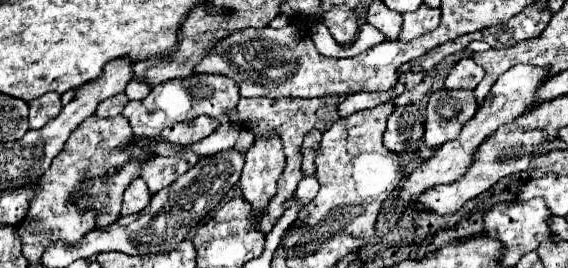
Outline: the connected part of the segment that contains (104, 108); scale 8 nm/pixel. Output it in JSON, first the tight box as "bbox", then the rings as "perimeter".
{"bbox":[95,92,127,118],"perimeter":[[[121,92],[121,94],[117,94],[117,96],[109,98],[109,100],[103,100],[97,106],[95,114],[101,116],[101,118],[111,118],[111,116],[117,116],[123,110],[125,104],[127,104],[127,96],[125,96],[125,92]]]}

